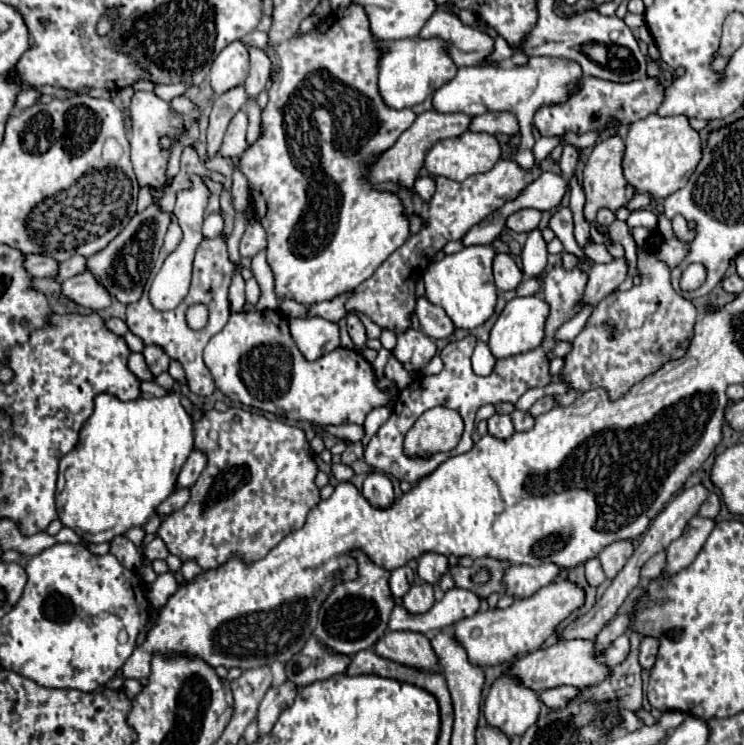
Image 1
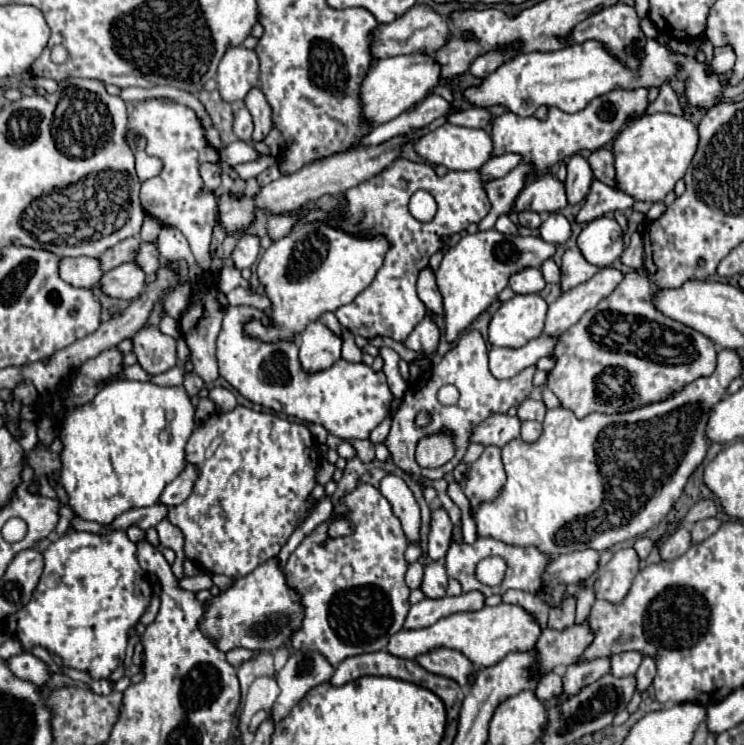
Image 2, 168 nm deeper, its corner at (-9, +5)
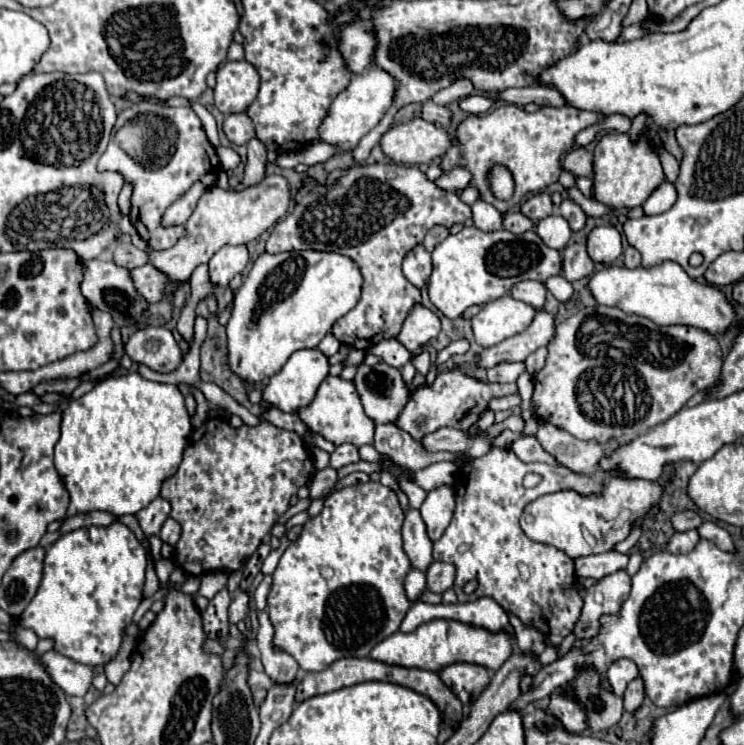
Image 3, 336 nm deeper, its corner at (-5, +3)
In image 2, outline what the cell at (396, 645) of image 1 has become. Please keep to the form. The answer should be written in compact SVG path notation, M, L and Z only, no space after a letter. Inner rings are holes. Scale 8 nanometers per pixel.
M438 647L428 653L422 653L414 661L430 673L454 679L460 687L466 687L468 675L474 673L474 665L468 661L468 657L464 657L460 651L446 649L446 647Z

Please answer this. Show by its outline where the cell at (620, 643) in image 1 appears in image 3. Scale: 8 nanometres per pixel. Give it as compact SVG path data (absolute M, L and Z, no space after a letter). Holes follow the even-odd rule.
M618 659L610 665L610 669L606 671L606 677L608 677L614 693L624 695L626 685L638 677L638 667L630 659Z

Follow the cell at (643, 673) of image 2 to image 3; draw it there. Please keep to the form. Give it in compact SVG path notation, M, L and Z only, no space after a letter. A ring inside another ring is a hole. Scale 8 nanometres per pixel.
M638 677L628 685L628 689L624 693L624 711L628 711L628 713L636 711L642 705L642 699L644 699L644 683Z

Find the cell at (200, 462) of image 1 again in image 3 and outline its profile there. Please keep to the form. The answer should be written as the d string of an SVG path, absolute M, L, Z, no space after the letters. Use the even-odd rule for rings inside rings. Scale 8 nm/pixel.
M156 497L148 507L136 513L136 519L146 537L152 537L160 533L162 523L168 519L168 515L170 515L170 503L166 503L166 499L162 497Z

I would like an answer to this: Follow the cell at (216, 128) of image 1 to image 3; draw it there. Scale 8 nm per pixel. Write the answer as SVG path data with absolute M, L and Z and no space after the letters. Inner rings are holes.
M194 183L194 187L190 187L190 191L186 191L186 195L182 199L178 199L176 203L172 203L162 219L160 219L160 225L162 227L174 227L174 225L184 225L186 219L192 215L200 195L206 191L206 187L202 187L202 183Z

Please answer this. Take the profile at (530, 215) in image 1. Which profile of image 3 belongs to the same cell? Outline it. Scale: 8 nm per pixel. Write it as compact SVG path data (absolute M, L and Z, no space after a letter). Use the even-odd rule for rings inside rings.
M514 211L514 213L506 213L504 215L504 221L502 221L502 227L506 231L514 231L514 233L524 233L524 231L530 231L534 227L534 223L522 215L520 211Z

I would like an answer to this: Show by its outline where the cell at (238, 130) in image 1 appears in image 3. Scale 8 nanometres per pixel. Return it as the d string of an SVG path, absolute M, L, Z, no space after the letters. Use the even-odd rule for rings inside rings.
M234 113L224 119L224 133L230 143L244 145L254 139L254 125L246 113Z

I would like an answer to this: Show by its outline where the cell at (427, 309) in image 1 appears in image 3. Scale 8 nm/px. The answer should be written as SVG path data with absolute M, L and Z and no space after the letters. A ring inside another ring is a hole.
M418 243L412 251L406 253L404 263L402 263L402 271L406 275L406 279L416 285L416 287L424 287L428 277L430 277L430 253L424 249L422 243Z

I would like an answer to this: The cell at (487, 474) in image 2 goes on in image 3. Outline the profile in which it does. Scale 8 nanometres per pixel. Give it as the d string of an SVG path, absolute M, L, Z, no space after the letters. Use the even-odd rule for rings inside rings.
M494 447L488 455L470 459L466 467L460 467L454 479L454 487L456 511L442 537L434 541L434 559L454 563L454 591L458 601L466 603L480 597L494 597L526 627L538 629L552 647L560 647L562 639L574 629L586 589L574 573L574 559L552 545L528 539L520 529L518 519L524 507L544 493L576 491L578 495L586 497L598 495L604 489L604 483L572 473L566 467L526 463L520 461L512 449ZM530 471L542 477L540 485L534 489L526 489L522 485L524 475ZM470 579L478 581L478 589L472 595L466 595L462 587Z

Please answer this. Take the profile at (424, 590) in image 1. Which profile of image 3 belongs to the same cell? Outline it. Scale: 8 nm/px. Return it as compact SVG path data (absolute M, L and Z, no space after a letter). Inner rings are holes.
M434 561L434 563L430 565L430 569L426 571L426 577L428 577L428 589L434 591L434 593L444 593L446 589L452 587L454 575L456 575L456 569L454 569L452 563Z

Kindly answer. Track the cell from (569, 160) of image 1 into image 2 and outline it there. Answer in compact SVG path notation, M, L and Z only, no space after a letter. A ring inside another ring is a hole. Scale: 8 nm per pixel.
M576 153L568 159L568 177L566 177L566 195L568 203L580 203L592 185L592 169L588 161Z

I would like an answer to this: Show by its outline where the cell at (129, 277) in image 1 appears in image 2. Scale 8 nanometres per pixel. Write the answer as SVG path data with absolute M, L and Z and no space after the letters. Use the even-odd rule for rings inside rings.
M140 241L138 249L134 251L134 265L138 265L142 271L144 271L144 277L146 277L146 285L154 283L156 279L156 273L158 273L158 267L160 267L160 259L158 259L158 247L156 243L146 243L146 241Z

